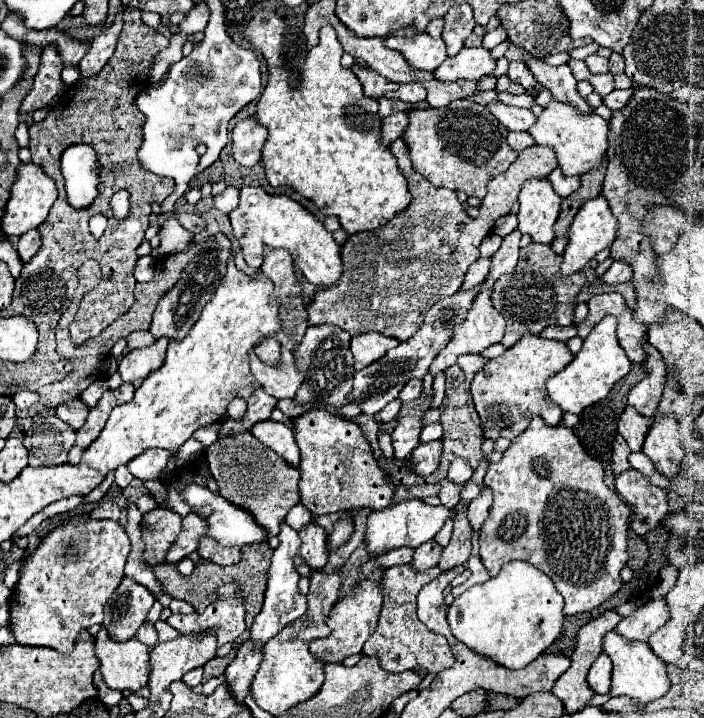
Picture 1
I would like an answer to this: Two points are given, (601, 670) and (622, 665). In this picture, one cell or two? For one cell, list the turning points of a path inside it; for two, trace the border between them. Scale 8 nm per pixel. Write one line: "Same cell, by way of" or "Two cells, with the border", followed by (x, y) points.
Two cells, with the border (603, 652), (605, 652), (605, 654), (607, 654), (607, 656), (611, 658), (612, 662), (612, 680), (610, 693)

